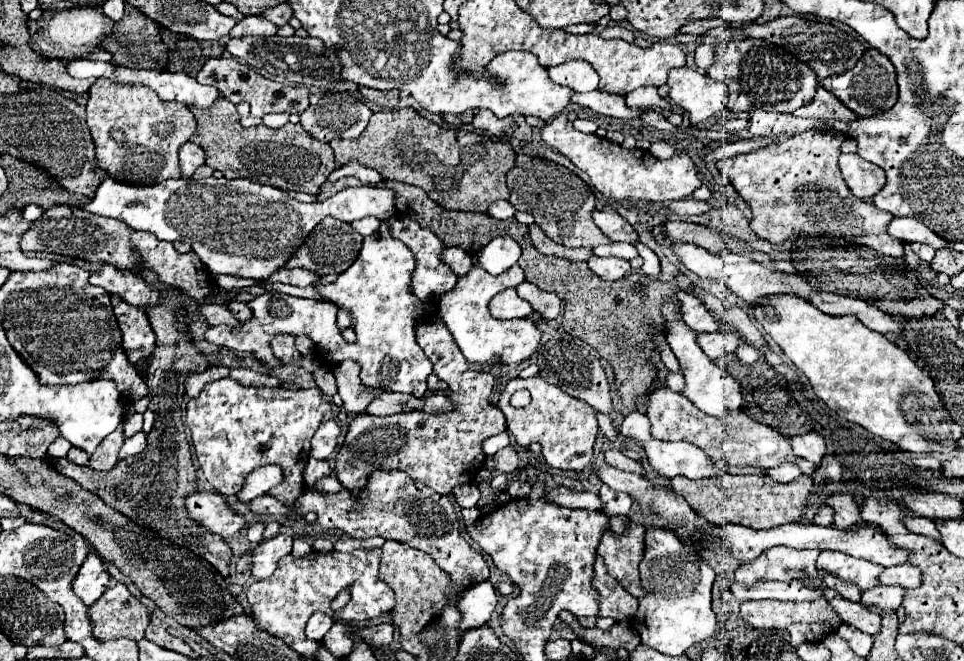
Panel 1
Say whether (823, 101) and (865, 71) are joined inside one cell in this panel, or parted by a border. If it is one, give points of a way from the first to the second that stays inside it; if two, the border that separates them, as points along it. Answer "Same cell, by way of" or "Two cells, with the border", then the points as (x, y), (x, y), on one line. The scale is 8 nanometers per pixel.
Two cells, with the border (819, 85), (822, 85), (828, 92), (835, 94), (844, 106), (847, 106), (859, 117)

